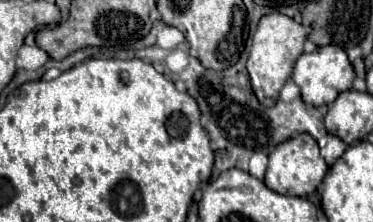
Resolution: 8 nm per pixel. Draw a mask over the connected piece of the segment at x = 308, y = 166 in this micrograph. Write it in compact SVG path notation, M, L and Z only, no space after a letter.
M300 133L300 135L292 137L292 139L276 145L276 149L270 153L264 183L268 185L268 189L272 189L276 193L282 193L282 195L308 197L322 183L326 171L328 171L328 165L320 157L320 149L318 149L316 139L312 135L308 135L308 133Z

